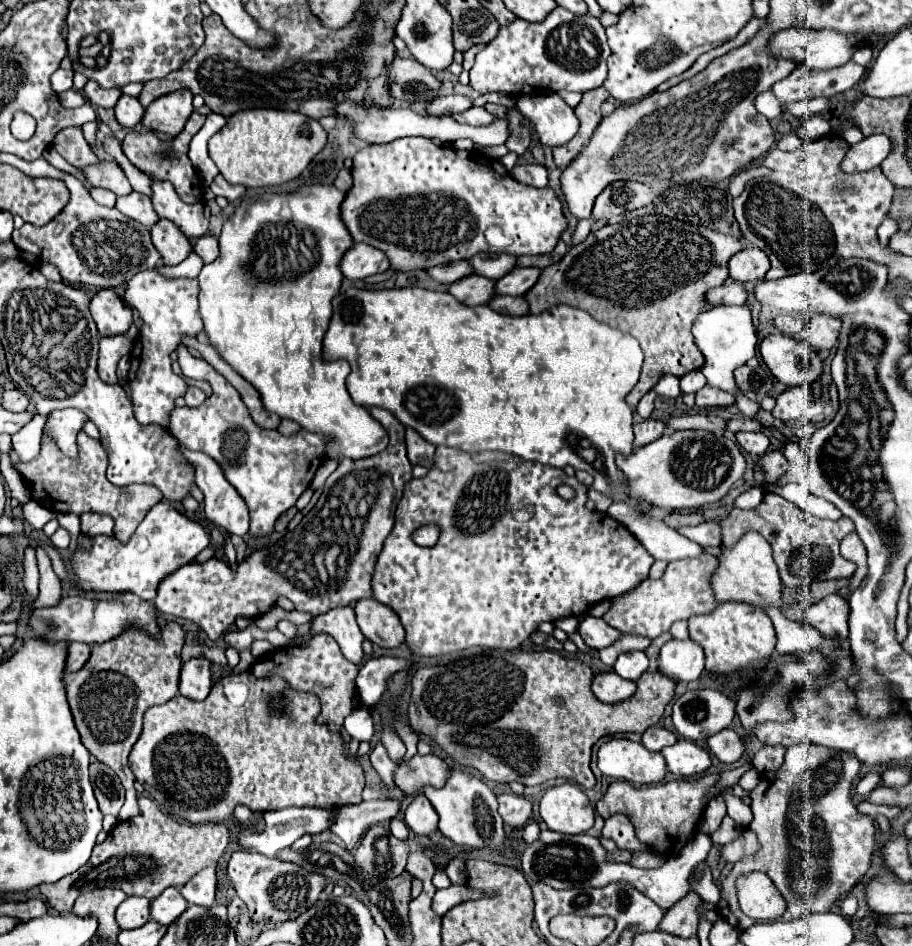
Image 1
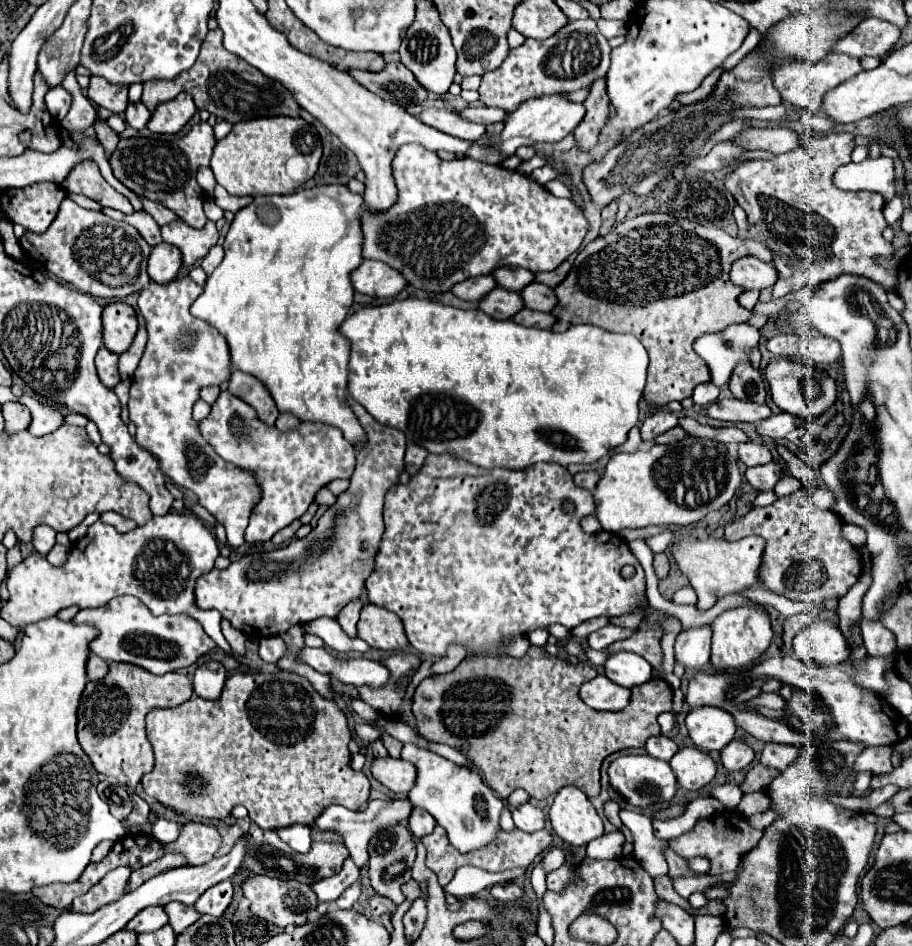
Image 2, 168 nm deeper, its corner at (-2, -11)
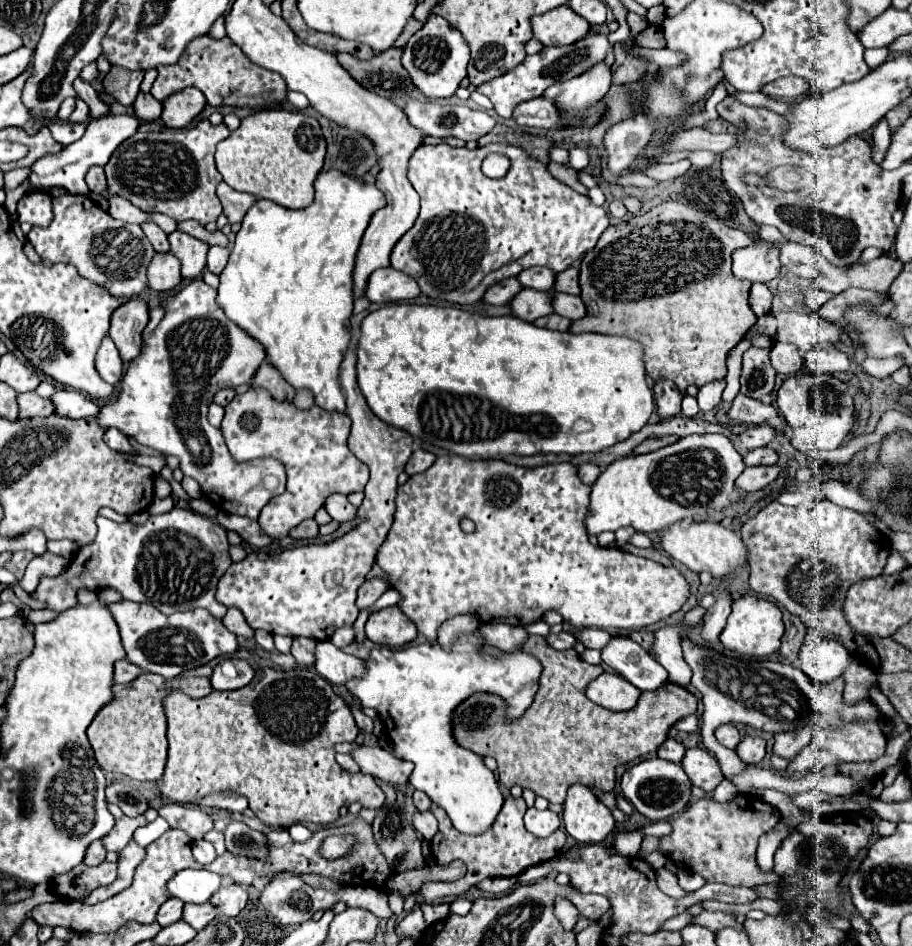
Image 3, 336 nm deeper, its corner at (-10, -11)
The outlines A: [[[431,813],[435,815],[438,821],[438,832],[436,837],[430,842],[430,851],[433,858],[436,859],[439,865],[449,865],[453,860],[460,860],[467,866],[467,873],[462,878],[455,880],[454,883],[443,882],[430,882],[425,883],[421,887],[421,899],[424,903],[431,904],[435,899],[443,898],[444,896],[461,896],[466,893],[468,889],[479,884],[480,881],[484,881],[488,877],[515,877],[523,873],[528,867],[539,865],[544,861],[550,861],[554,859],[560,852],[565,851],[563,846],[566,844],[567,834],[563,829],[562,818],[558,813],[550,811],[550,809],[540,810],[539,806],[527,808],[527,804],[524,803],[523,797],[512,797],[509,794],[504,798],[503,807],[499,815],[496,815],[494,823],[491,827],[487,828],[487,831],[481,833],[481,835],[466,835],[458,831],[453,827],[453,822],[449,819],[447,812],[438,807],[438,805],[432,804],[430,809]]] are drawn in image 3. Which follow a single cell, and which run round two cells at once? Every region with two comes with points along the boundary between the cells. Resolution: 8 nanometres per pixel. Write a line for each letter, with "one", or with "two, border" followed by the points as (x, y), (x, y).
A: two, border (527, 808), (523, 813), (523, 825), (533, 834), (546, 837), (551, 832), (562, 829)

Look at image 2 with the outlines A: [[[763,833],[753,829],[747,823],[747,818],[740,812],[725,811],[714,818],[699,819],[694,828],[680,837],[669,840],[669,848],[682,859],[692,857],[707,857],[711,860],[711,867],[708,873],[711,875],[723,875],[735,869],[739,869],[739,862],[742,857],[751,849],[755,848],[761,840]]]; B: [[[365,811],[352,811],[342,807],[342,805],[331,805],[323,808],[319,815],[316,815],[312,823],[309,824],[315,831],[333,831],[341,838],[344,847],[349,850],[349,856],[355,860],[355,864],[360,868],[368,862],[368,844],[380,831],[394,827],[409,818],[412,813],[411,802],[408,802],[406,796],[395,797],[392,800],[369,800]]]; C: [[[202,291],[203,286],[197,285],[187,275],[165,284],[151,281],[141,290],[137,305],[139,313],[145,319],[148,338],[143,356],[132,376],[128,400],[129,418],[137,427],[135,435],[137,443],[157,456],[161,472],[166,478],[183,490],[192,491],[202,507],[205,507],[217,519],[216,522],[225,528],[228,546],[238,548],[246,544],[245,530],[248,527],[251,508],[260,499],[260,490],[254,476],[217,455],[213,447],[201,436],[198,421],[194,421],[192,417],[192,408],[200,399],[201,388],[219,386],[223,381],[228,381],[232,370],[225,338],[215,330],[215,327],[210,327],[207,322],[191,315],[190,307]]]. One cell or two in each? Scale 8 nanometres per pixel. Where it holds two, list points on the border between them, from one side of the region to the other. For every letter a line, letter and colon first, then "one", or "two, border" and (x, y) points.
A: one
B: one
C: one

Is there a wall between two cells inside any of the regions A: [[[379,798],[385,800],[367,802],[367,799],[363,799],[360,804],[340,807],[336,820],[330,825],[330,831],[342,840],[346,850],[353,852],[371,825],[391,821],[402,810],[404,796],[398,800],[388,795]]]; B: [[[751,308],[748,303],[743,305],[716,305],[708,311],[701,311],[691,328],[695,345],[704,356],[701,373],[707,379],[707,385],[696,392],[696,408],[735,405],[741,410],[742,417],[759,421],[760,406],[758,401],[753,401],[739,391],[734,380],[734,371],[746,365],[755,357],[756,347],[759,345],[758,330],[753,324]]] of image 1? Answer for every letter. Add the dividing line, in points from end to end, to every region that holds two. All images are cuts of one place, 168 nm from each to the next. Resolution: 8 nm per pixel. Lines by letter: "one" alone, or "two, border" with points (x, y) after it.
A: one
B: two, border (707, 385), (712, 385), (731, 393), (735, 404)

